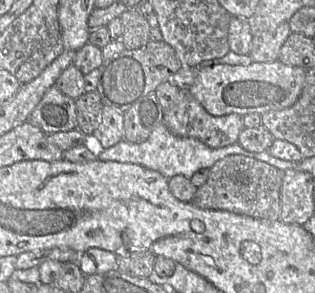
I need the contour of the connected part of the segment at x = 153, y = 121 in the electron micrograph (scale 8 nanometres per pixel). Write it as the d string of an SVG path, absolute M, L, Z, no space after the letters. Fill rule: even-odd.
M155 93L145 96L124 114L124 138L114 146L104 149L98 156L102 161L133 163L159 172L167 179L182 175L191 179L202 168L210 169L217 161L231 154L244 155L264 161L282 171L297 167L299 162L281 160L269 152L250 152L237 142L222 148L210 148L195 138L184 138L172 134L163 124L164 109Z

